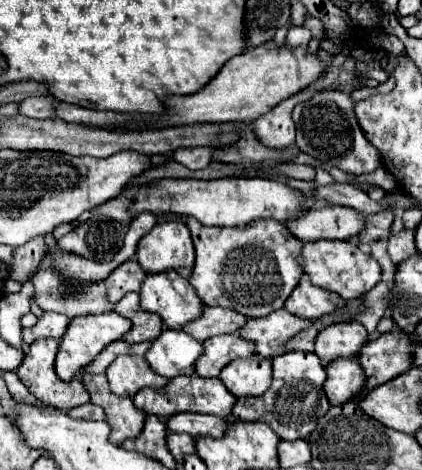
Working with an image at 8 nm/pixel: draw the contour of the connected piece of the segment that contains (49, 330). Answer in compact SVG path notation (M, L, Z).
M44 313L34 327L22 331L22 341L26 345L30 345L36 339L44 339L44 337L62 339L62 335L66 333L68 323L70 323L70 319L66 315L62 315L62 313Z

